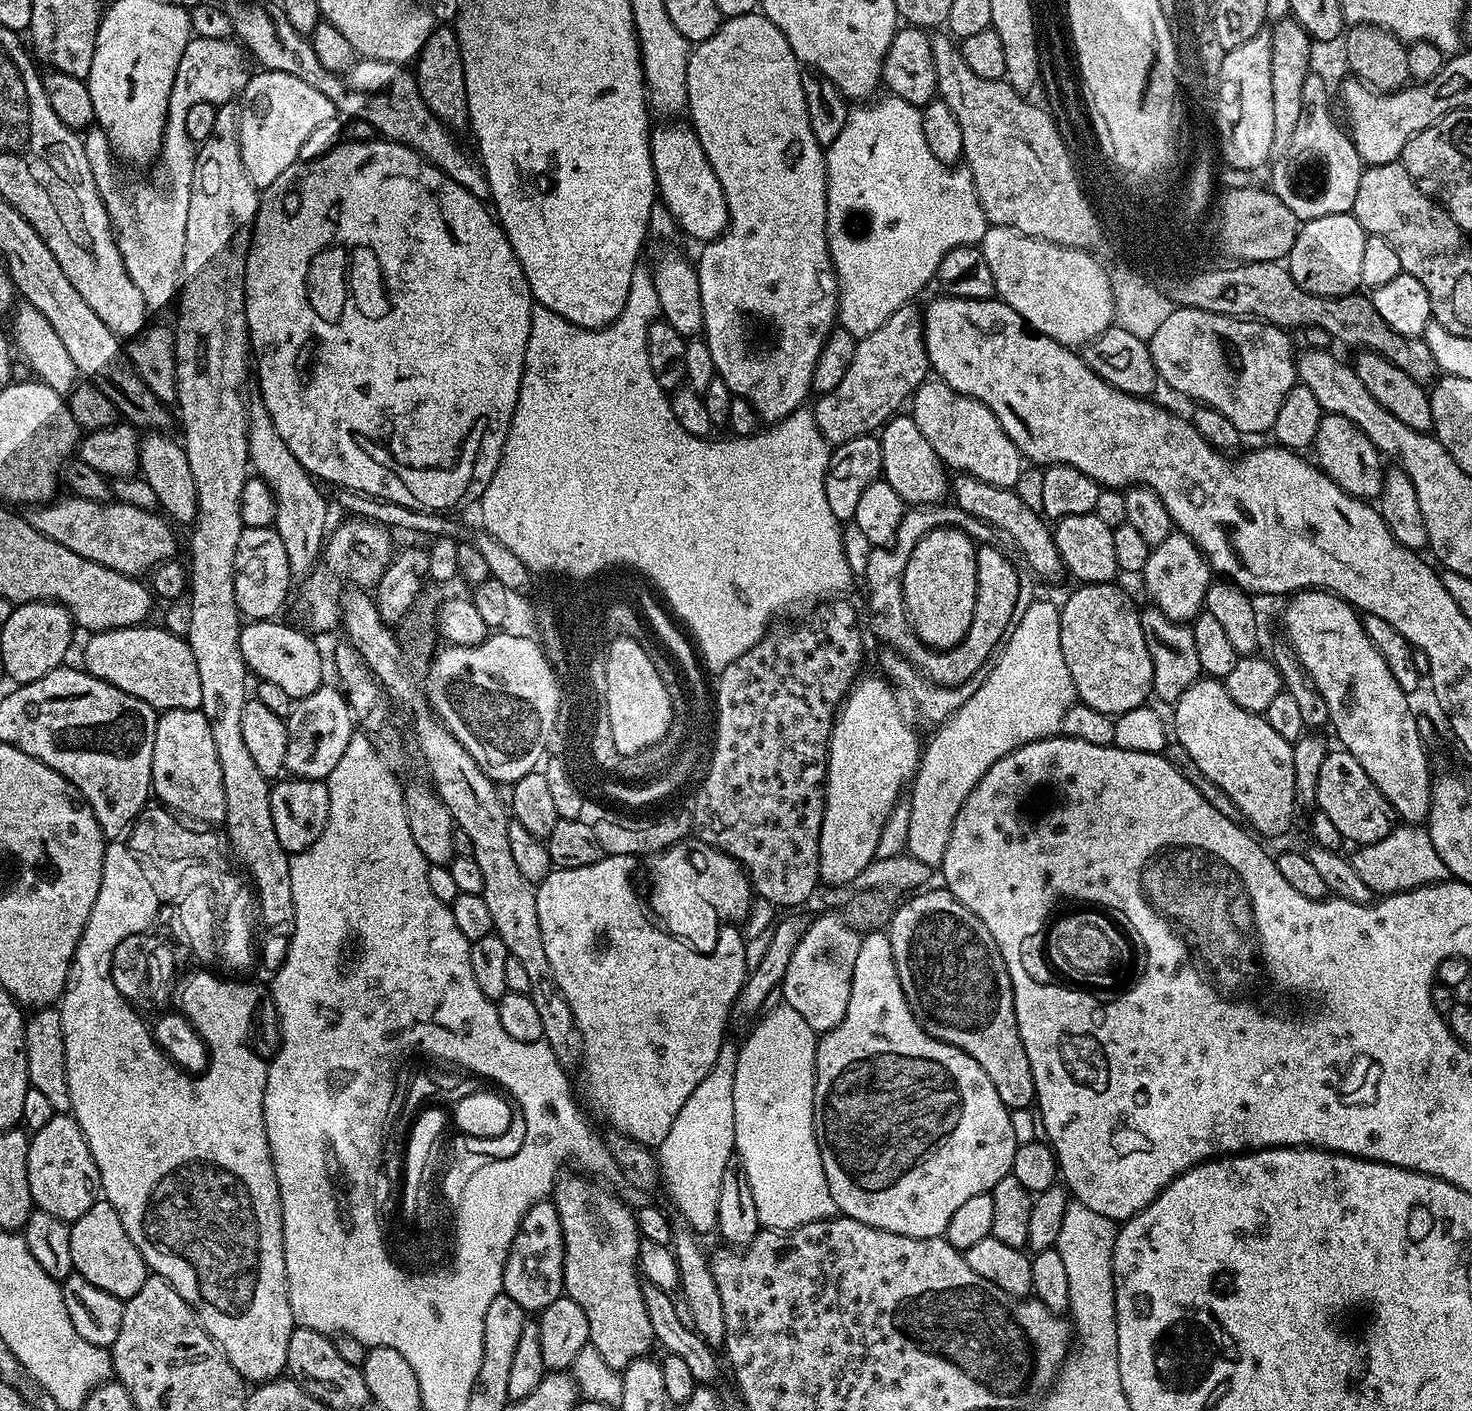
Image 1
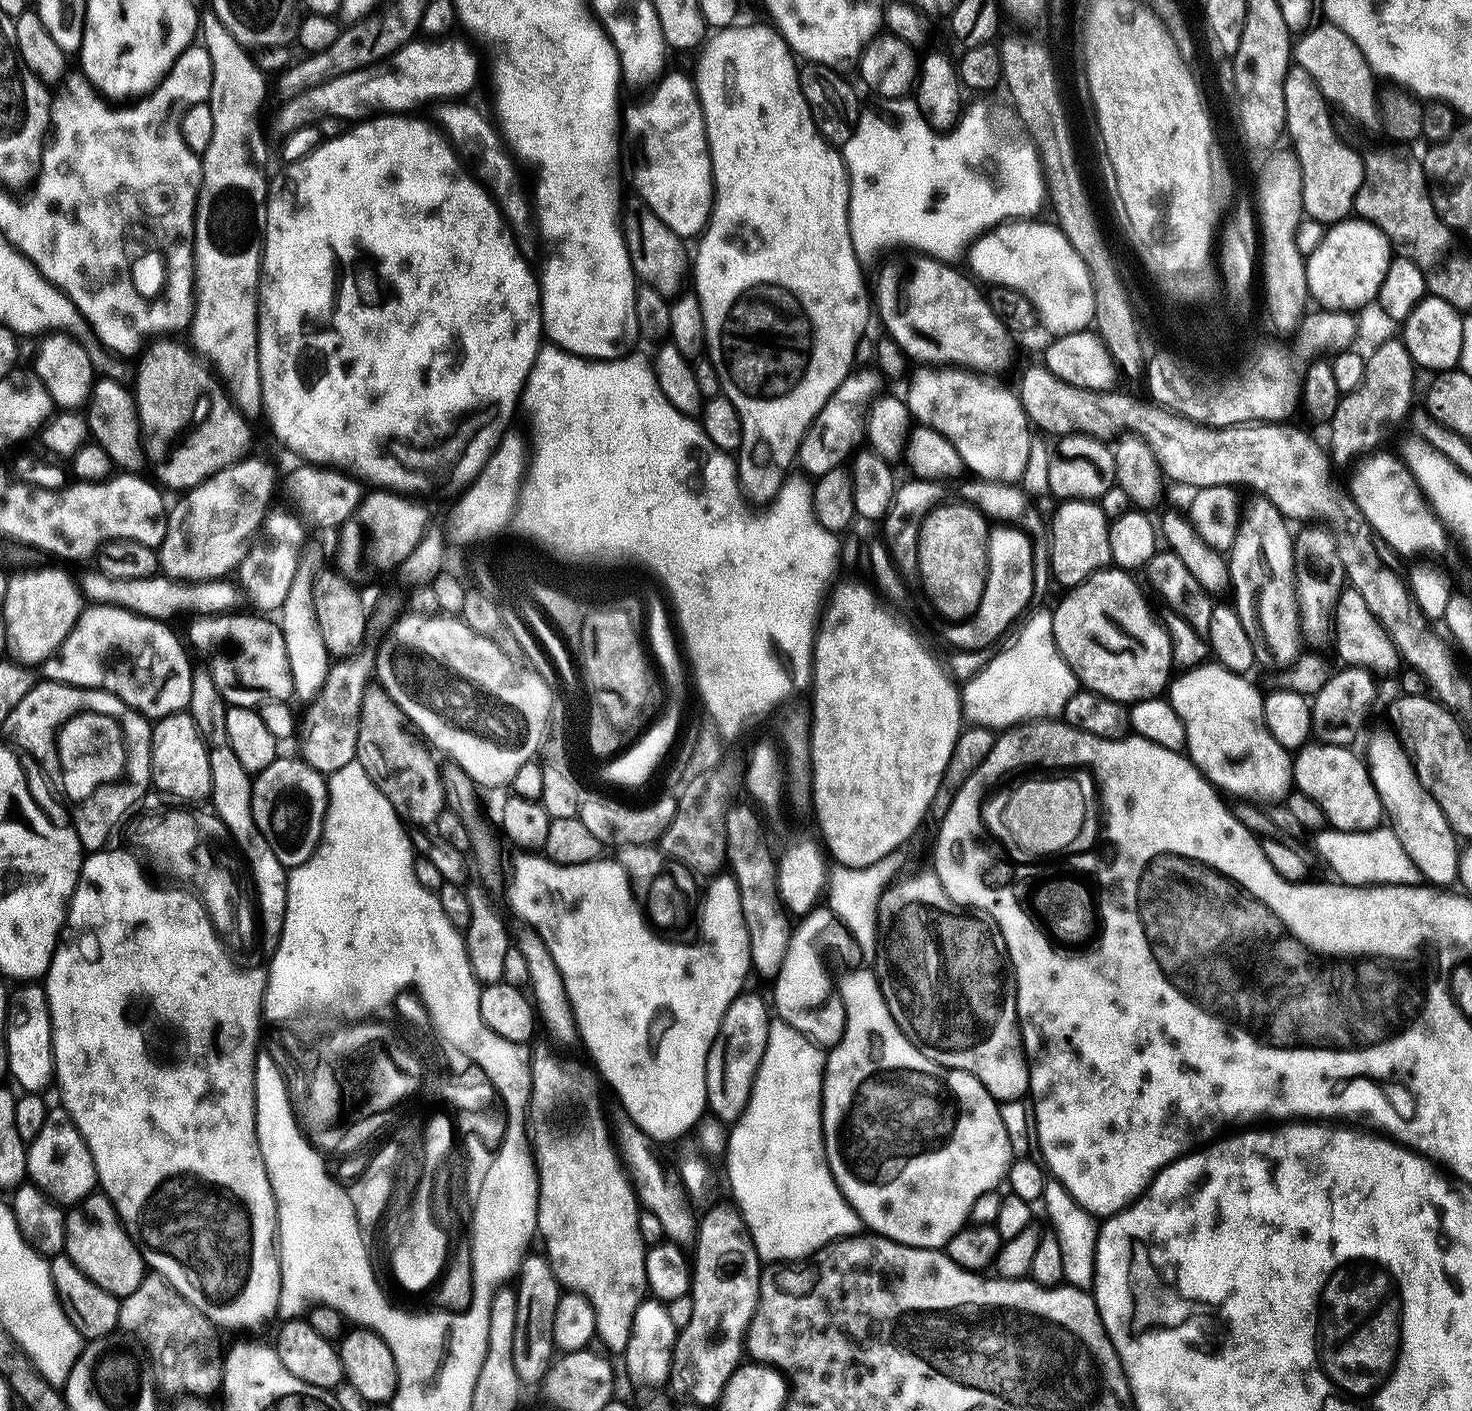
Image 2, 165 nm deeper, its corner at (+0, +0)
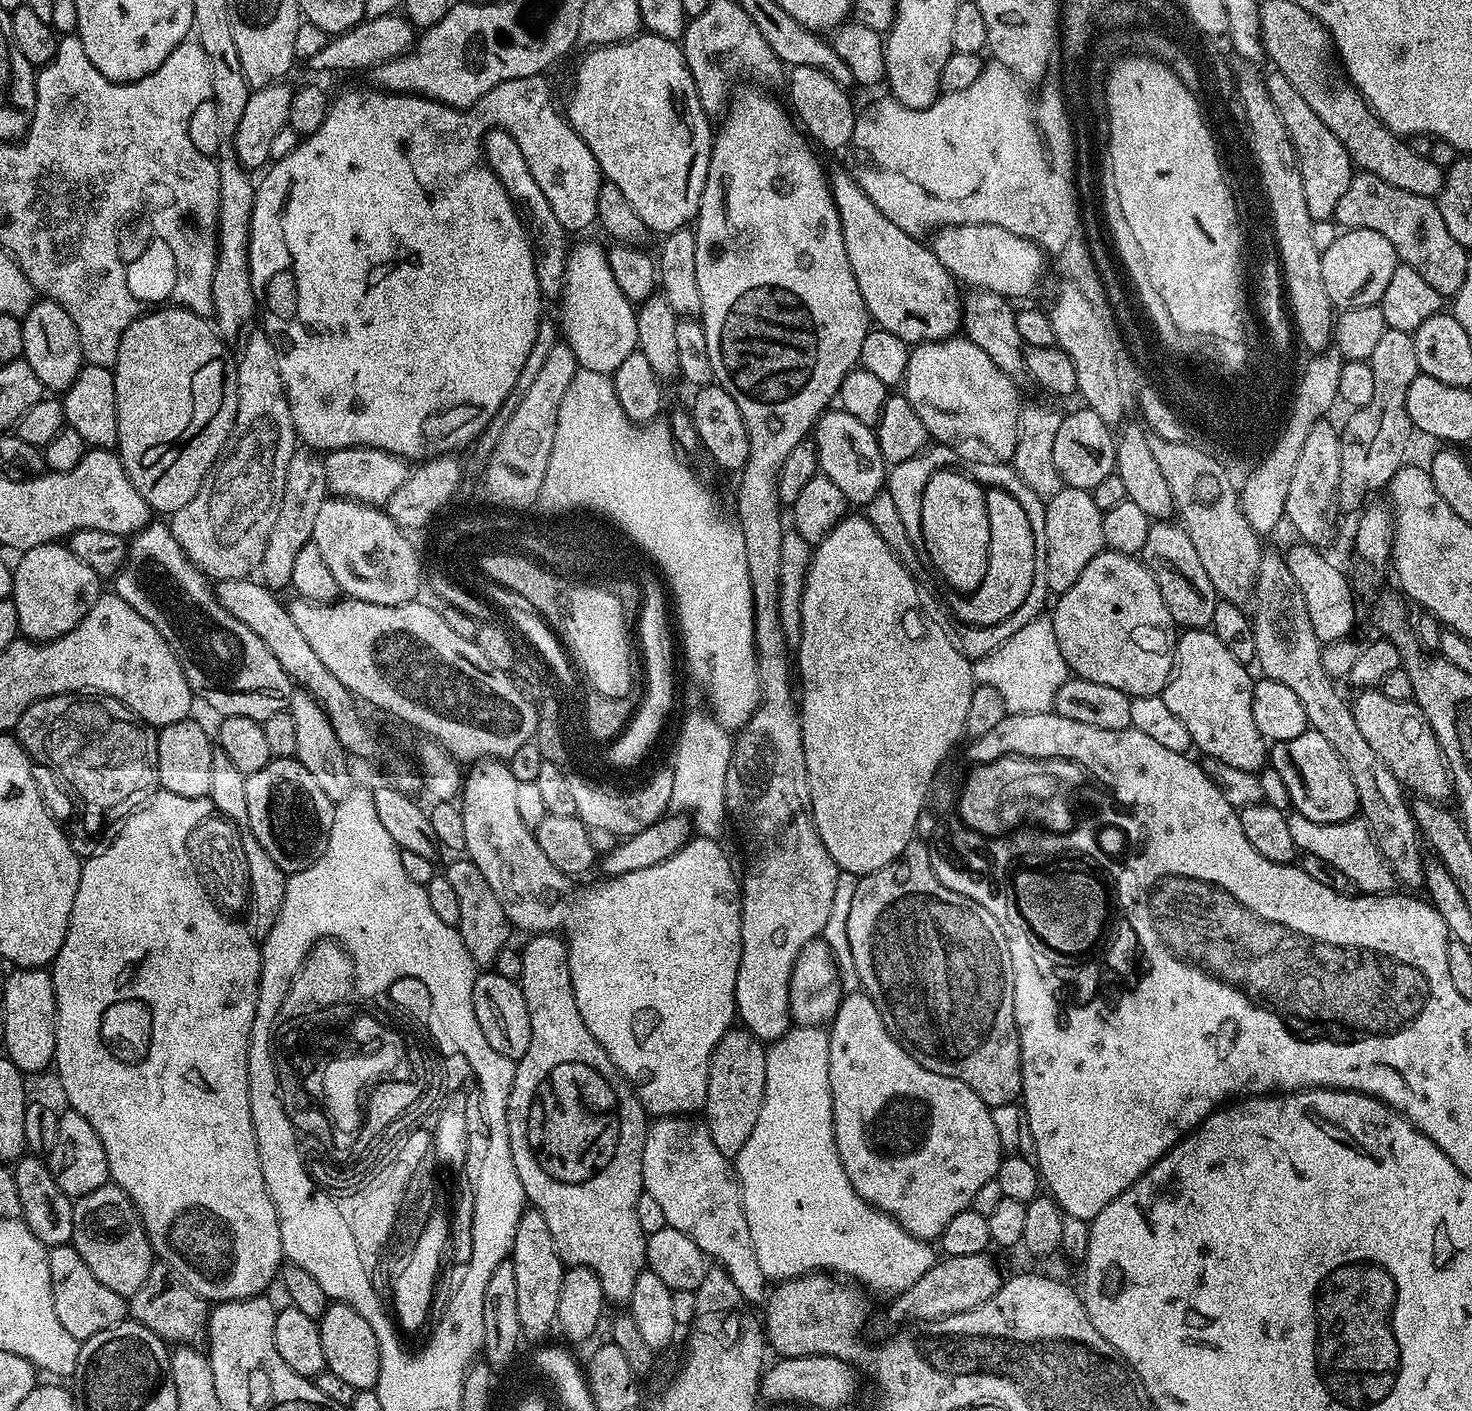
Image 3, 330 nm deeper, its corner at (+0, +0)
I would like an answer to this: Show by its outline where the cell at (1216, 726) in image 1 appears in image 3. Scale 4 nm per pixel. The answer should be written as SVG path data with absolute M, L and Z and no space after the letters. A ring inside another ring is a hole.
M1188 626L1176 637L1174 671L1162 695L1172 713L1186 722L1193 745L1201 748L1205 757L1226 762L1239 770L1259 773L1266 764L1266 741L1258 726L1254 726L1254 676L1248 671L1222 642L1218 642L1211 630Z

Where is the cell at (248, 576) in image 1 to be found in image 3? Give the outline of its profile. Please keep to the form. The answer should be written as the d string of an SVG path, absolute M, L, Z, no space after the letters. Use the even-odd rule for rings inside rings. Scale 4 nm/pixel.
M307 446L296 447L290 458L288 470L288 481L284 487L284 501L280 504L280 513L278 514L280 524L274 522L274 530L270 534L270 542L266 546L266 554L262 554L262 562L258 569L259 579L273 590L287 589L291 585L292 575L294 574L294 558L298 558L298 550L302 550L302 546L310 543L318 510L321 509L324 500L330 496L324 456L317 449Z

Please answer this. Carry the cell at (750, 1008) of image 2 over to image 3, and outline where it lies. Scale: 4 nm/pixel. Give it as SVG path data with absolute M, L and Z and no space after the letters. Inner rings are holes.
M736 1026L729 1030L712 1051L708 1063L708 1089L706 1102L702 1112L710 1130L710 1138L714 1138L714 1146L724 1156L734 1158L746 1146L746 1138L754 1130L754 1122L758 1122L760 1107L764 1101L766 1086L765 1045L743 1027Z

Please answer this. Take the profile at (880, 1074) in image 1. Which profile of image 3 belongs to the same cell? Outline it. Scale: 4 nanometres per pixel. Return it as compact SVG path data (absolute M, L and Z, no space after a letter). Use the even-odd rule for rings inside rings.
M855 990L849 996L845 995L836 1008L836 1013L830 1020L828 1041L830 1042L830 1062L828 1063L828 1077L832 1091L832 1125L836 1149L840 1155L842 1166L846 1170L846 1178L850 1178L850 1186L867 1202L873 1204L880 1212L893 1216L896 1221L914 1238L929 1242L939 1241L942 1230L950 1223L950 1218L962 1210L972 1207L974 1194L986 1186L986 1182L996 1179L996 1171L1002 1159L1000 1152L1000 1132L996 1129L993 1109L966 1086L966 1082L958 1082L958 1078L950 1078L946 1074L934 1074L934 1070L926 1070L913 1056L898 1043L886 1030L882 1018L878 1014L878 1006L874 1006L872 999L864 995L863 991Z

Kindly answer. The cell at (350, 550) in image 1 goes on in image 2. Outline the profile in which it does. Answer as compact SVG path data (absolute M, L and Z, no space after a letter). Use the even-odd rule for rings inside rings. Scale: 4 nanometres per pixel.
M372 490L363 497L356 510L354 520L366 533L363 537L363 555L368 555L368 560L384 572L387 568L395 569L397 565L419 544L423 538L426 527L430 523L428 512L415 499L404 494L397 494L391 490Z

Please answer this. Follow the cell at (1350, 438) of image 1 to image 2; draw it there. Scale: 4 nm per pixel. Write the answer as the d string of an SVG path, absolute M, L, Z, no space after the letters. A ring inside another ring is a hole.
M1380 451L1365 455L1368 456L1365 460L1355 461L1357 464L1352 472L1350 491L1358 510L1362 510L1366 522L1370 522L1376 535L1381 536L1389 548L1401 557L1424 552L1427 548L1442 547L1446 529L1437 519L1436 513L1428 507L1428 501L1420 491L1418 482L1399 455L1392 453L1391 456L1388 452Z

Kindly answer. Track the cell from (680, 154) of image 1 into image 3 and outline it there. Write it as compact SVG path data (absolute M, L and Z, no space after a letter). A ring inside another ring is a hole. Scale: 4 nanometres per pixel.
M637 34L629 40L619 40L615 44L602 44L591 49L592 53L581 62L576 68L576 77L572 80L572 93L568 96L568 108L566 104L566 115L568 117L568 123L572 125L572 129L576 131L579 136L584 139L586 146L590 146L590 150L594 154L594 158L598 162L600 167L600 175L605 181L614 186L618 186L618 190L622 190L622 194L626 194L626 202L630 202L630 206L634 206L634 210L638 214L638 218L642 218L642 222L648 227L649 233L656 234L667 234L678 230L679 228L689 227L696 219L696 211L700 209L700 199L702 198L702 190L706 186L706 174L708 173L708 167L710 166L710 154L712 153L712 141L714 139L714 128L708 125L708 120L710 120L709 113L705 112L702 102L698 98L698 90L694 86L694 78L690 74L690 70L686 66L686 58L684 57L683 47L677 41L667 40L661 36L654 36L651 34Z

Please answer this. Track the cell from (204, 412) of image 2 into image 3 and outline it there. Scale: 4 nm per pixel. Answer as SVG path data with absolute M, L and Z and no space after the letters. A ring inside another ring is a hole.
M165 306L157 308L151 312L145 312L143 316L139 316L133 324L124 331L120 336L120 345L118 346L118 354L116 355L116 363L112 377L114 378L114 390L116 391L116 442L118 445L118 455L126 474L130 478L130 482L134 482L134 490L138 490L138 494L142 494L142 498L148 504L149 509L153 513L165 512L171 514L189 507L197 499L201 488L204 487L209 479L210 473L213 471L214 465L217 463L217 456L220 451L225 451L224 443L228 440L232 428L237 427L236 411L238 410L238 378L236 377L236 360L228 353L228 348L224 344L219 331L205 317L194 314L188 308L174 308ZM148 446L158 446L158 448L170 448L168 452L176 452L174 460L198 460L204 458L206 462L144 462L144 448Z

